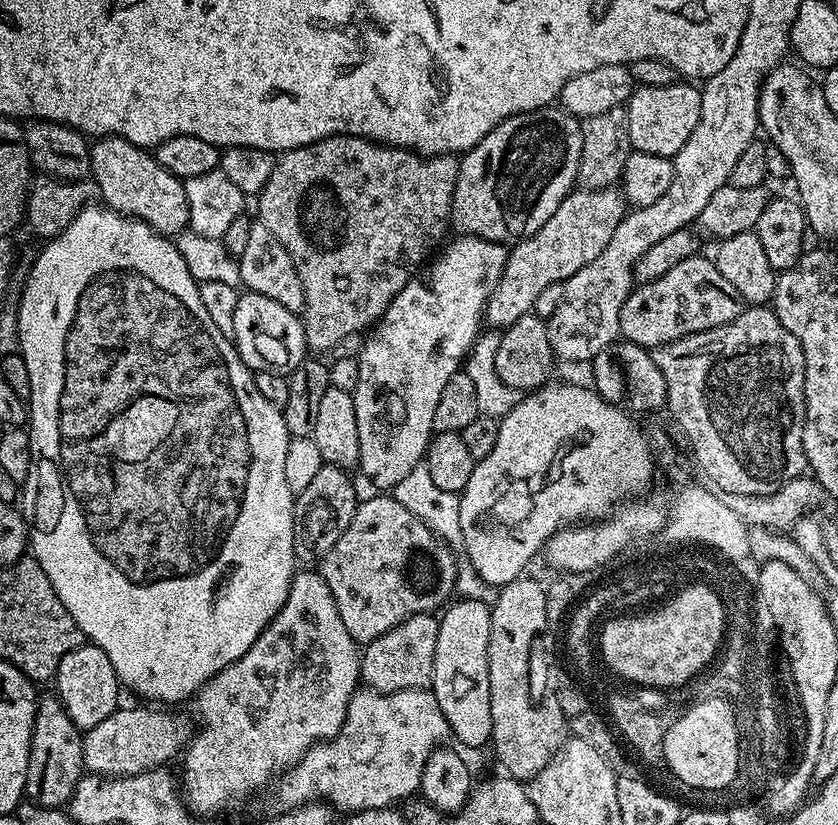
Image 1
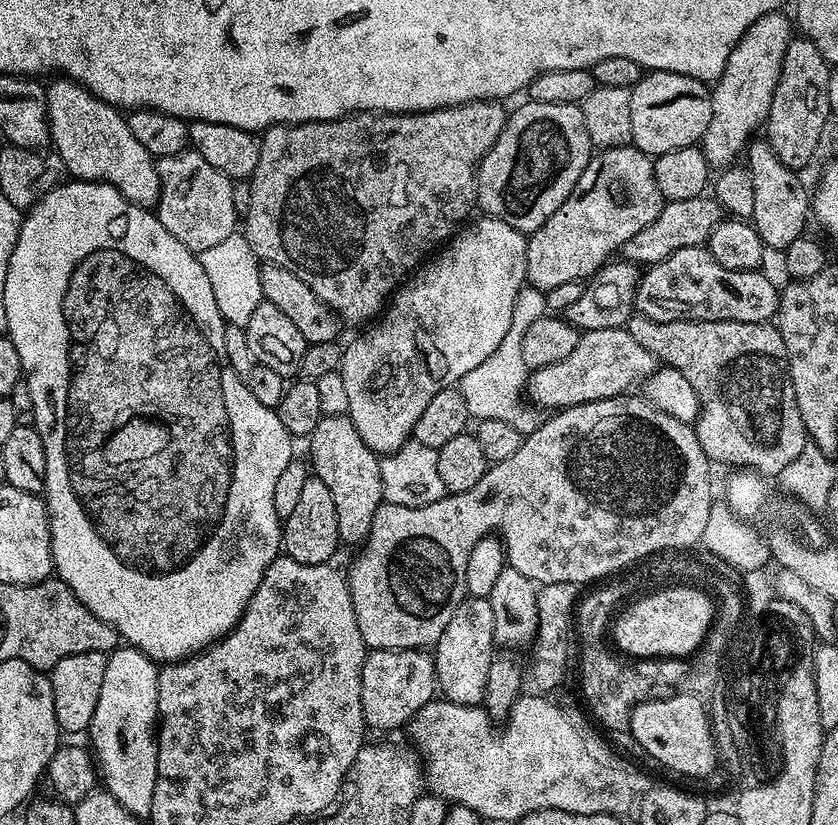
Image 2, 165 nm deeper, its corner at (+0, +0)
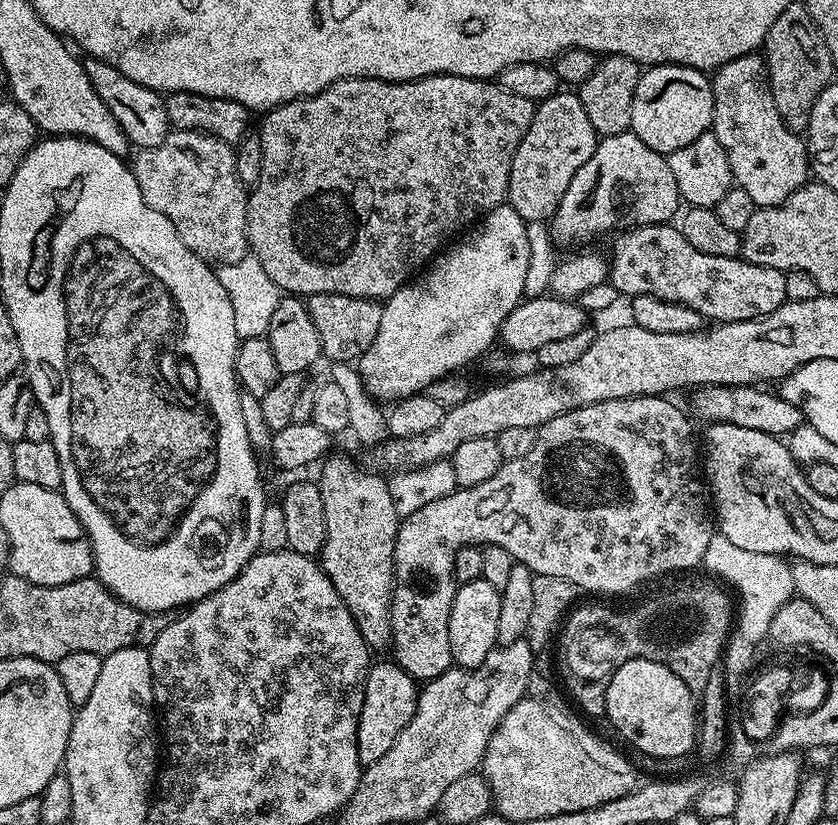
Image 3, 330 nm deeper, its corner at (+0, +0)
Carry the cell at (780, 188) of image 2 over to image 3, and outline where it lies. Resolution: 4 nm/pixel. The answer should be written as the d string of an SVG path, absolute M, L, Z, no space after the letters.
M751 52L726 62L711 73L714 114L710 131L722 142L735 187L746 190L757 208L784 204L810 176L808 149L801 133L791 132L774 106L763 55Z

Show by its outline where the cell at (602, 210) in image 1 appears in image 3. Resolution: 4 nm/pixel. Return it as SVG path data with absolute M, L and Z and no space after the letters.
M629 130L603 137L597 143L594 154L590 154L590 158L582 162L578 174L570 178L570 186L566 186L566 194L562 194L562 202L558 202L558 210L550 221L551 238L560 248L568 248L571 244L584 244L595 236L606 235L607 232L615 233L617 230L646 224L667 224L673 219L671 216L675 217L681 208L678 182L674 182L674 174L670 170L665 153L650 150L650 146L642 142L642 138L638 138Z

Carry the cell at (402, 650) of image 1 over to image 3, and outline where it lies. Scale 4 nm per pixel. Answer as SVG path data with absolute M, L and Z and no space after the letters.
M395 662L389 664L373 663L368 670L368 677L364 683L364 701L362 714L358 718L358 758L361 765L367 766L378 762L390 746L394 746L394 738L402 734L406 722L414 718L416 713L416 697L418 695L418 681Z

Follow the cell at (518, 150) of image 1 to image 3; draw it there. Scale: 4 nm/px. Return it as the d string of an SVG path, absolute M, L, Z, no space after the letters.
M561 90L555 96L539 101L534 118L530 122L530 130L526 130L526 138L522 138L512 159L506 202L514 206L514 210L518 210L518 214L526 222L551 221L552 215L558 210L558 202L562 202L562 194L566 194L566 186L570 186L570 178L574 178L582 162L586 162L586 158L594 154L597 143L594 126L590 126L590 118L586 118L586 110L575 91Z

